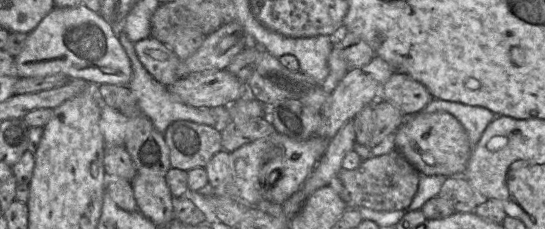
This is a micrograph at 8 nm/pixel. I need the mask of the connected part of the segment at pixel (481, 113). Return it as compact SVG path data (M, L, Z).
M433 99L421 112L447 112L452 114L464 127L472 148L478 143L486 127L496 117L492 111L484 107L441 99Z

